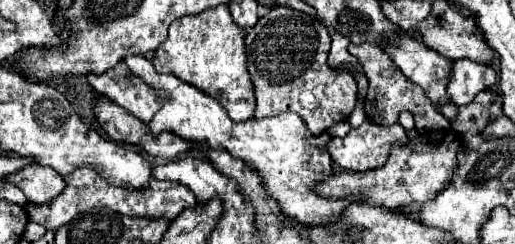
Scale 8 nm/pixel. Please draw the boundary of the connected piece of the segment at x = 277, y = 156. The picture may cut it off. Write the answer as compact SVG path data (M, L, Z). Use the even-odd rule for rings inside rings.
M131 55L125 59L127 67L133 75L141 77L147 85L167 91L165 105L155 113L153 121L149 123L149 129L153 135L159 135L163 131L175 133L183 139L207 143L209 147L225 147L229 155L241 157L245 163L253 165L257 173L263 179L263 185L267 193L283 207L285 213L295 217L297 221L305 225L325 225L335 223L341 219L343 211L355 203L361 201L359 197L345 197L345 199L327 199L317 195L313 189L321 179L333 177L333 161L327 155L327 141L331 135L325 131L321 135L313 135L307 131L301 117L295 113L281 113L277 117L267 119L249 119L245 123L233 123L229 119L227 111L221 107L219 101L213 97L201 93L197 87L177 79L175 75L161 75L153 69L153 63L147 61L143 55Z

